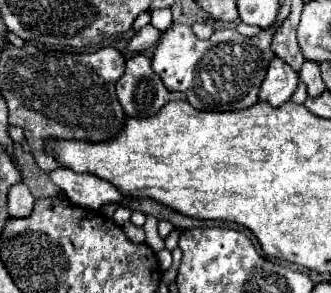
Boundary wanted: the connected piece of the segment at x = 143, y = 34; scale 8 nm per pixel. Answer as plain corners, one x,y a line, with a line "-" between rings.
148,24
140,32
134,34
134,38
128,42
126,50
128,52
144,52
144,50
152,48
158,42
158,38
160,38
160,32
152,24

